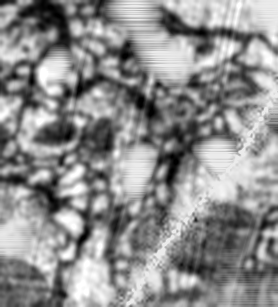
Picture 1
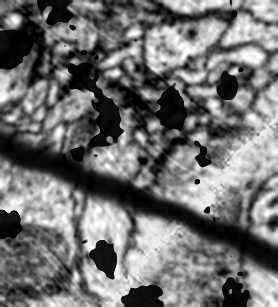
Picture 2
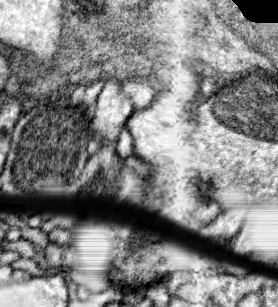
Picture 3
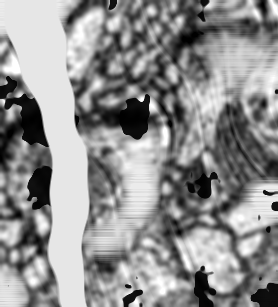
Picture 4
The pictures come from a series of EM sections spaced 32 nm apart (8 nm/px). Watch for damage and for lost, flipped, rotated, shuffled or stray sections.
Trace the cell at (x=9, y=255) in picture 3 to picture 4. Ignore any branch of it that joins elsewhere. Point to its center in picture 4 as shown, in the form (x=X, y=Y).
(x=127, y=37)

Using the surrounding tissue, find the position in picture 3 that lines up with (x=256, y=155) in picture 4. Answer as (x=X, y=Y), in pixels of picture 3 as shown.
(x=43, y=120)

